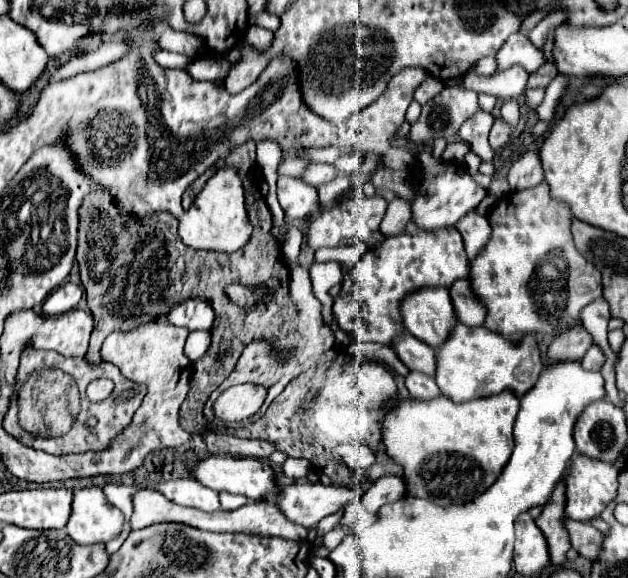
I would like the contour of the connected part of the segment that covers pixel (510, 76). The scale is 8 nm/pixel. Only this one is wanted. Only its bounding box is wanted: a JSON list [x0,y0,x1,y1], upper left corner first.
[463,66,529,100]

